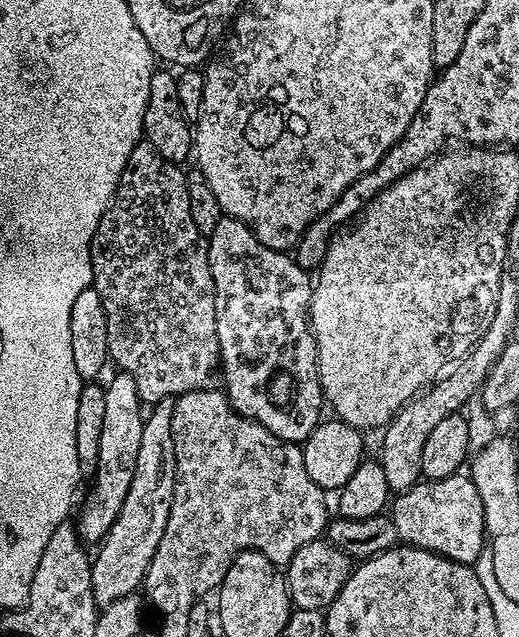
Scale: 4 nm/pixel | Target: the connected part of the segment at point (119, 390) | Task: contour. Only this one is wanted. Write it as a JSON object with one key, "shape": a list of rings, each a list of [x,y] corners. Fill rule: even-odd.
{"shape":[[[117,374],[117,377],[107,384],[105,396],[99,462],[95,473],[97,492],[86,498],[85,505],[81,508],[81,517],[75,520],[77,535],[89,546],[105,539],[123,506],[123,498],[127,498],[127,490],[131,490],[131,478],[135,478],[135,458],[139,458],[139,438],[143,438],[145,425],[143,401],[139,398],[135,382],[130,376]]]}

